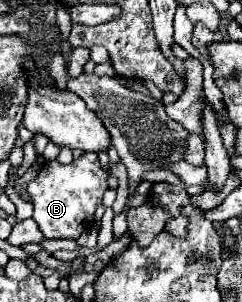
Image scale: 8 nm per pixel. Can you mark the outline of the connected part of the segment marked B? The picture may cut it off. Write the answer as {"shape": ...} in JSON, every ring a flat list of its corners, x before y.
{"shape":[[83,153,69,165,61,165,59,161,47,161,47,165,43,163,37,177,27,183,25,193,31,197,31,203,35,207,33,219,47,239,77,239,83,231,95,225,95,209,107,189,107,175,99,165,97,155]]}

